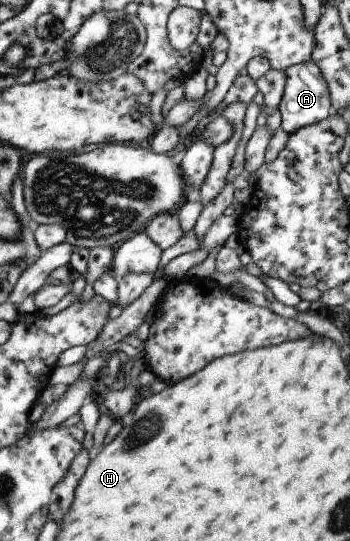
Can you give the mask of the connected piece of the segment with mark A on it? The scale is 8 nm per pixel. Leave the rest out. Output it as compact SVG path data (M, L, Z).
M311 60L288 67L284 70L284 77L286 77L286 83L277 107L281 117L279 127L284 133L290 135L300 127L324 122L325 118L333 112L328 96L328 85Z

